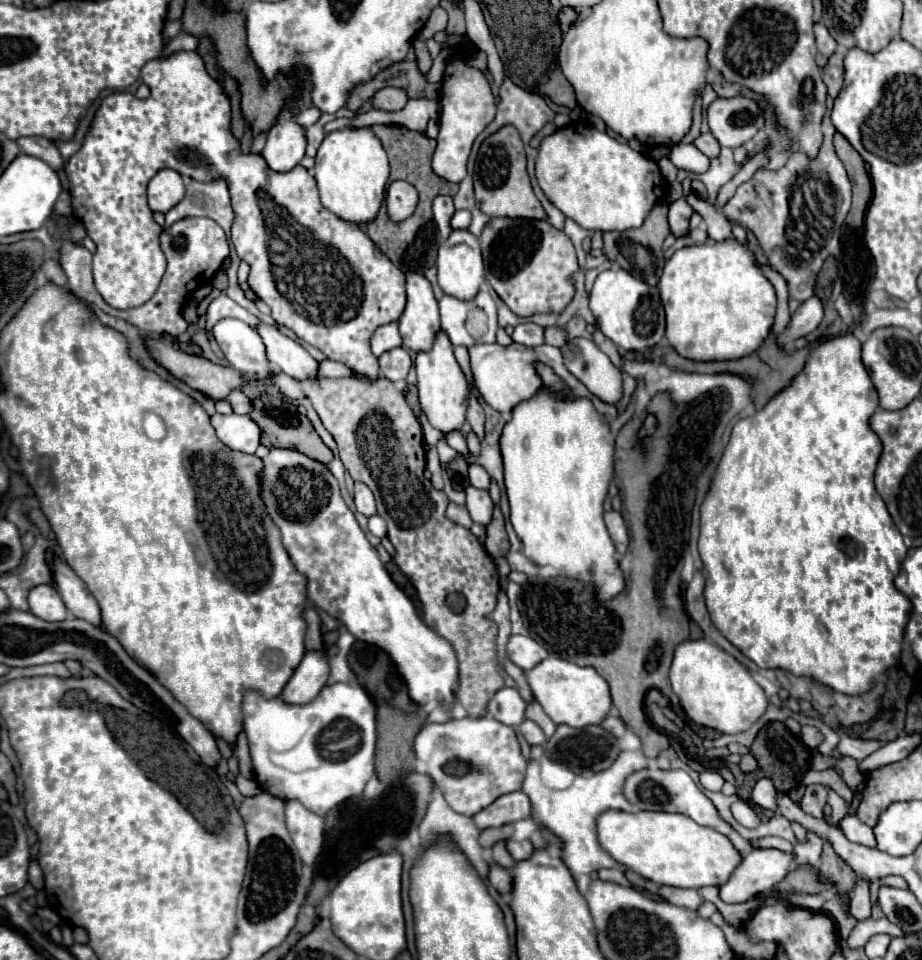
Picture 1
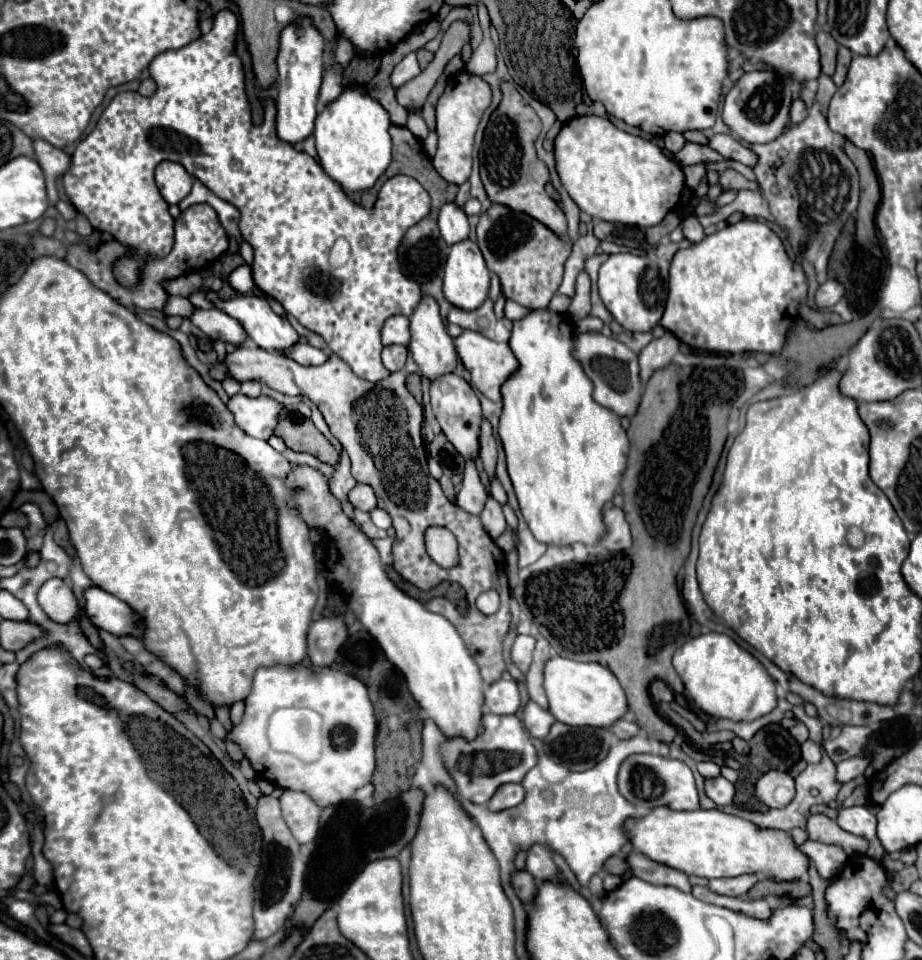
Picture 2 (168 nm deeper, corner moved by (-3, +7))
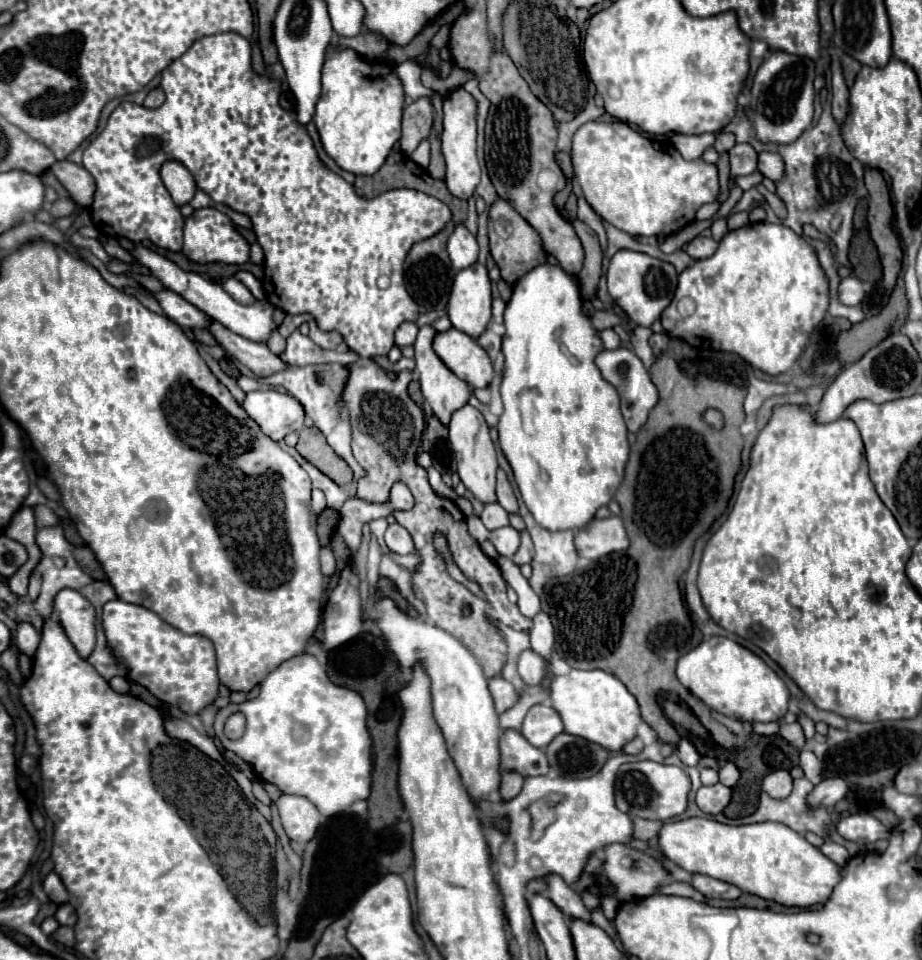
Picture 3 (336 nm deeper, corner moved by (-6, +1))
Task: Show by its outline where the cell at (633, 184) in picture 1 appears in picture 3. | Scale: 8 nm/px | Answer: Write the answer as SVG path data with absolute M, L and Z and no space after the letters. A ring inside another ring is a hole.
M587 122L573 136L573 168L575 178L579 180L583 194L591 208L615 228L631 236L657 236L667 238L673 232L679 232L683 226L695 220L695 212L707 204L715 202L719 196L719 178L717 166L705 162L703 158L685 160L677 148L663 146L655 140L645 138L627 122Z

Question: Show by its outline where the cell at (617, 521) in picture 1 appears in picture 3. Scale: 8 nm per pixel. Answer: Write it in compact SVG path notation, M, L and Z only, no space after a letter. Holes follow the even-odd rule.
M609 516L603 520L593 518L585 528L577 530L575 534L577 554L589 560L597 560L611 552L625 550L627 546L629 538L619 516Z

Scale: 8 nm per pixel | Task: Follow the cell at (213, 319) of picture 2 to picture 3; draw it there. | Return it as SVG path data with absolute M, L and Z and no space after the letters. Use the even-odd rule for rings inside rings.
M171 290L155 292L155 300L163 308L165 316L183 328L203 328L203 322L207 322L209 318L199 308L195 308L193 304L189 304L185 298Z

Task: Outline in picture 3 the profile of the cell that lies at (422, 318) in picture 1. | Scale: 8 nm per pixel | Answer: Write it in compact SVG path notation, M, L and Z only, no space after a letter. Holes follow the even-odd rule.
M421 326L419 328L419 336L417 336L417 342L415 342L415 360L417 360L417 368L415 370L419 374L423 398L429 402L429 406L433 408L435 416L439 418L439 422L443 426L447 426L451 416L453 416L453 412L457 412L459 408L463 408L469 402L471 388L467 386L467 382L463 382L461 378L451 374L451 370L447 370L447 366L443 366L443 362L439 362L439 356L431 350L431 338L433 336L435 336L435 330L431 326Z

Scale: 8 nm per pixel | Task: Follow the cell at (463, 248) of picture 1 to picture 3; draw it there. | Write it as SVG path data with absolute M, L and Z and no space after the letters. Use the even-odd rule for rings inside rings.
M483 264L457 272L447 314L451 324L477 340L491 320L491 280Z

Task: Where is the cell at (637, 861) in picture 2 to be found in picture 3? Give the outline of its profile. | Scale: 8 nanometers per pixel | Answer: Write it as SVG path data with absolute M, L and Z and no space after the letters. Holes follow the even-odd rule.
M609 844L609 846L603 848L603 852L605 852L603 874L615 886L615 890L617 890L615 896L619 898L619 902L629 902L629 900L635 900L635 898L653 896L659 886L667 884L667 872L663 870L663 866L653 856L647 856L647 852L633 850L625 844Z

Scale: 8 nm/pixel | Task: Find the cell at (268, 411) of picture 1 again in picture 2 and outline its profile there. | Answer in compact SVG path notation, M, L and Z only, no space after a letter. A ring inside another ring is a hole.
M282 410L274 434L280 436L286 444L286 448L290 448L294 452L308 452L328 464L338 464L338 460L340 460L340 454L318 432L318 428L312 424L312 420L300 416L298 412Z

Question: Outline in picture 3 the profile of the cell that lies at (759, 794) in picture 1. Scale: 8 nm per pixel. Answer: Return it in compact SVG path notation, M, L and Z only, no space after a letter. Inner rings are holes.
M775 770L763 780L763 790L771 794L771 798L787 798L793 790L793 778L789 776L789 770Z

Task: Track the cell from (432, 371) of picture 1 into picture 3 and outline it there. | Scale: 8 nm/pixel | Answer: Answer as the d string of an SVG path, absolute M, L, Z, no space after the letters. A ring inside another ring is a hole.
M463 406L463 410L457 410L449 422L449 440L453 446L453 454L457 460L457 474L465 488L479 500L481 504L497 502L495 496L495 474L497 474L497 456L495 446L489 436L489 426L479 410L473 406Z

